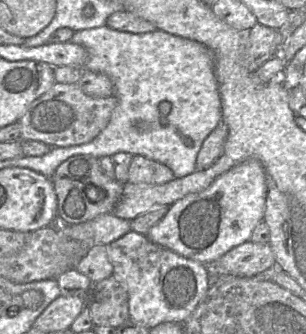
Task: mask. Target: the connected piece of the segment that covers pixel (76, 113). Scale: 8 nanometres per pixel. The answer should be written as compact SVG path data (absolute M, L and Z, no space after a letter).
M55 82L53 87L36 99L19 119L21 141L40 141L52 147L69 147L92 141L108 125L117 106L115 95L94 98L86 95L78 83Z

